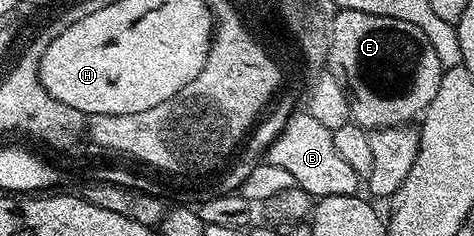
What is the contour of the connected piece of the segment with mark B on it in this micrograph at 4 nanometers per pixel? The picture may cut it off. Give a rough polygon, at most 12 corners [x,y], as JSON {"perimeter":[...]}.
{"perimeter":[[289,114],[267,161],[315,199],[358,192],[333,130]]}

